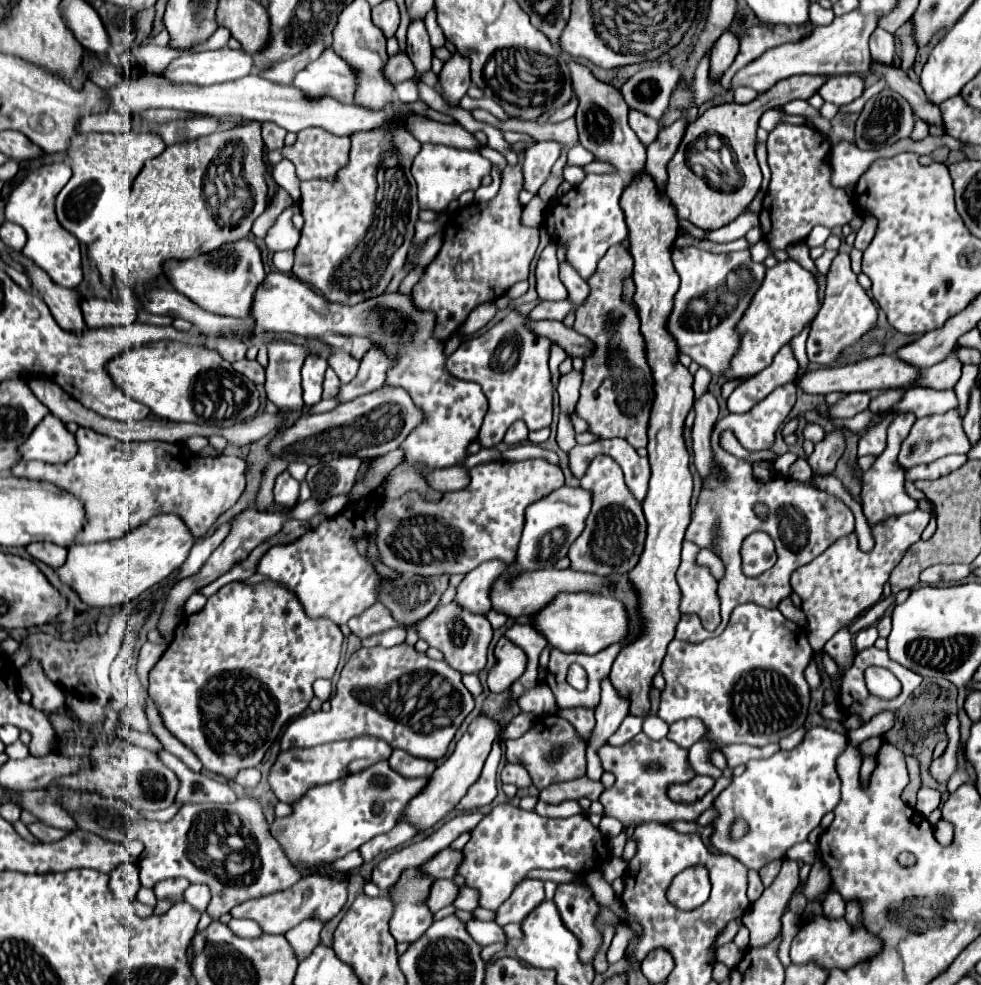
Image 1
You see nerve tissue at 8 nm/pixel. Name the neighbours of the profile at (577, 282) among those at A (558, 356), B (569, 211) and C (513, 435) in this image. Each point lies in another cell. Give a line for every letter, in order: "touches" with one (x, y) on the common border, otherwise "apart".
A: apart
B: touches (575, 270)
C: apart

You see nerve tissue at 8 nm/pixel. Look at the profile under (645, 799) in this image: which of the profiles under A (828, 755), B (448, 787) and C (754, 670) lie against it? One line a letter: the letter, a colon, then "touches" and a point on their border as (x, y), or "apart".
A: touches (722, 790)
B: apart
C: touches (689, 763)

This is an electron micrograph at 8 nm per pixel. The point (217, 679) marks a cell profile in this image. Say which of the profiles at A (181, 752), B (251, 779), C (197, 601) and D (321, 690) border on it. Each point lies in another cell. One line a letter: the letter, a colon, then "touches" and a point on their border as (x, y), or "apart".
A: touches (176, 736)
B: touches (242, 768)
C: touches (200, 610)
D: touches (316, 680)

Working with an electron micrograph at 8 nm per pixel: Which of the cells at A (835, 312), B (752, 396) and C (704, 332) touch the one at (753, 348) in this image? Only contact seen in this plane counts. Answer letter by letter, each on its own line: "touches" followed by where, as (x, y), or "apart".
A: touches (816, 314)
B: touches (771, 361)
C: touches (740, 320)

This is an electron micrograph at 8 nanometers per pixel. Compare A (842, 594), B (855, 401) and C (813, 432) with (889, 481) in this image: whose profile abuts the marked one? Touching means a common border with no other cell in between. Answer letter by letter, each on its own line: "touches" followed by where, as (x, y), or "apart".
A: touches (893, 516)
B: apart
C: apart

